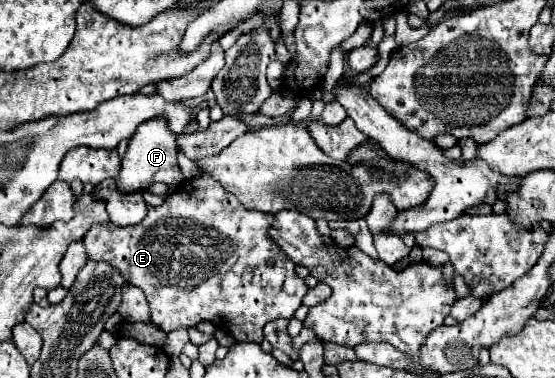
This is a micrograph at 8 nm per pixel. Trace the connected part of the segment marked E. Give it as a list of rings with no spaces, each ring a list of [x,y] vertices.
[[[201,175],[201,177],[195,177],[195,179],[183,181],[171,195],[167,195],[167,199],[163,201],[163,205],[149,207],[147,209],[147,217],[141,223],[137,223],[137,225],[131,225],[131,227],[117,227],[113,223],[93,225],[89,229],[89,233],[85,233],[83,245],[85,245],[85,253],[87,253],[89,261],[105,261],[105,263],[113,265],[125,277],[127,283],[137,285],[145,293],[147,301],[149,301],[149,307],[151,307],[151,323],[157,325],[159,329],[163,329],[163,331],[169,333],[169,331],[175,331],[179,327],[195,327],[199,321],[211,321],[217,329],[221,327],[221,329],[229,331],[235,337],[235,341],[239,341],[239,343],[263,343],[263,327],[269,321],[275,321],[279,317],[291,319],[295,315],[295,311],[301,307],[301,301],[303,301],[305,293],[309,291],[309,287],[305,285],[305,281],[301,277],[297,277],[295,263],[291,259],[287,259],[285,253],[281,253],[281,249],[267,237],[271,221],[273,221],[271,213],[261,213],[261,211],[249,211],[249,209],[245,209],[237,201],[237,197],[233,193],[225,191],[213,177]]]

